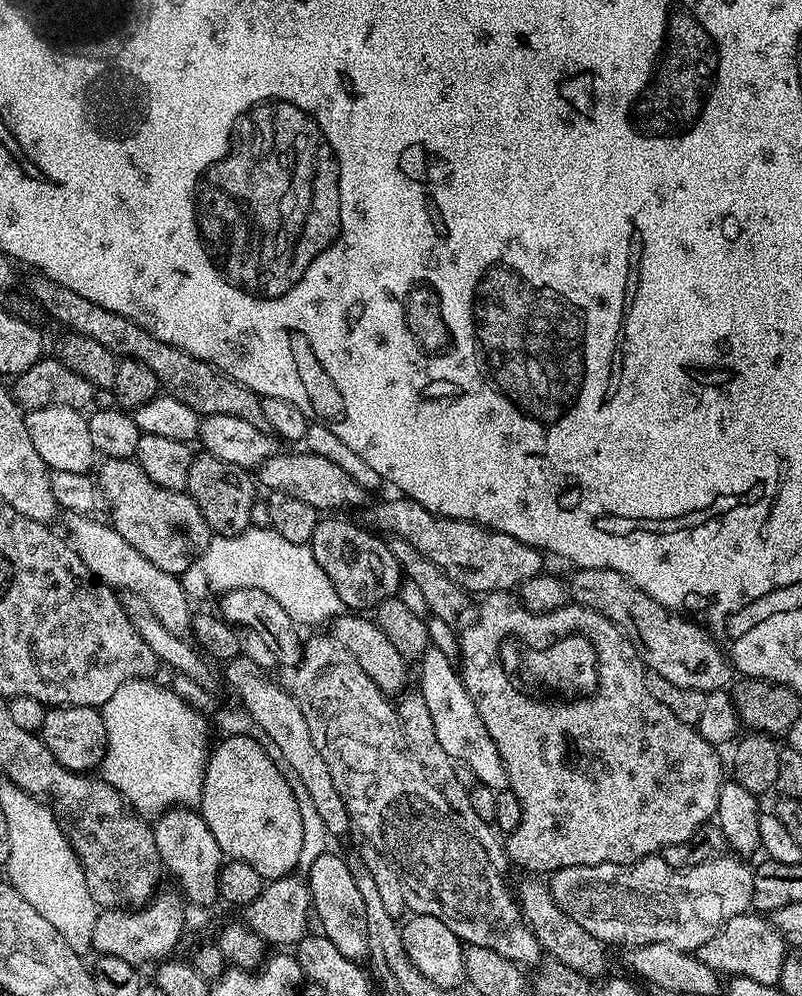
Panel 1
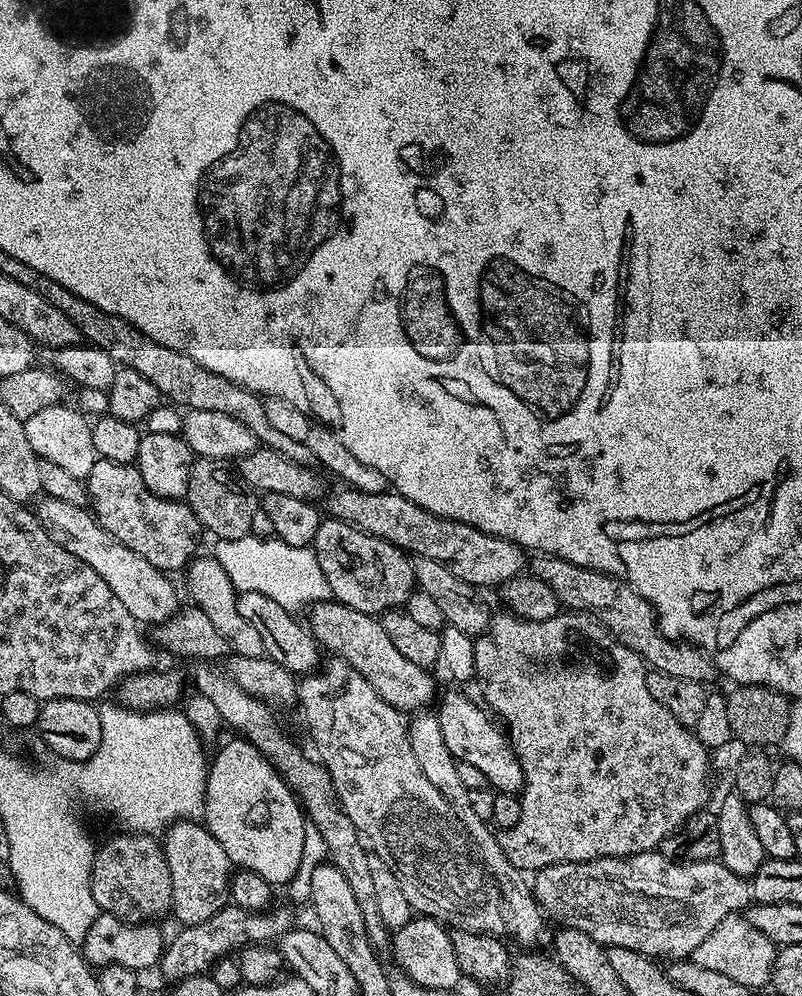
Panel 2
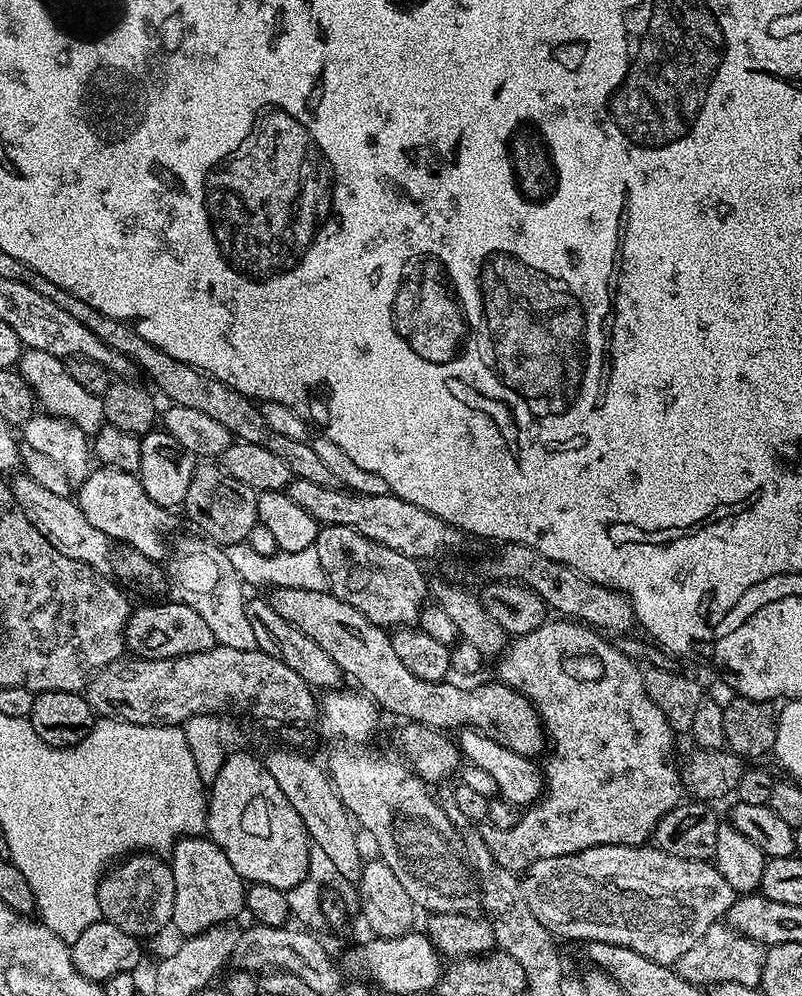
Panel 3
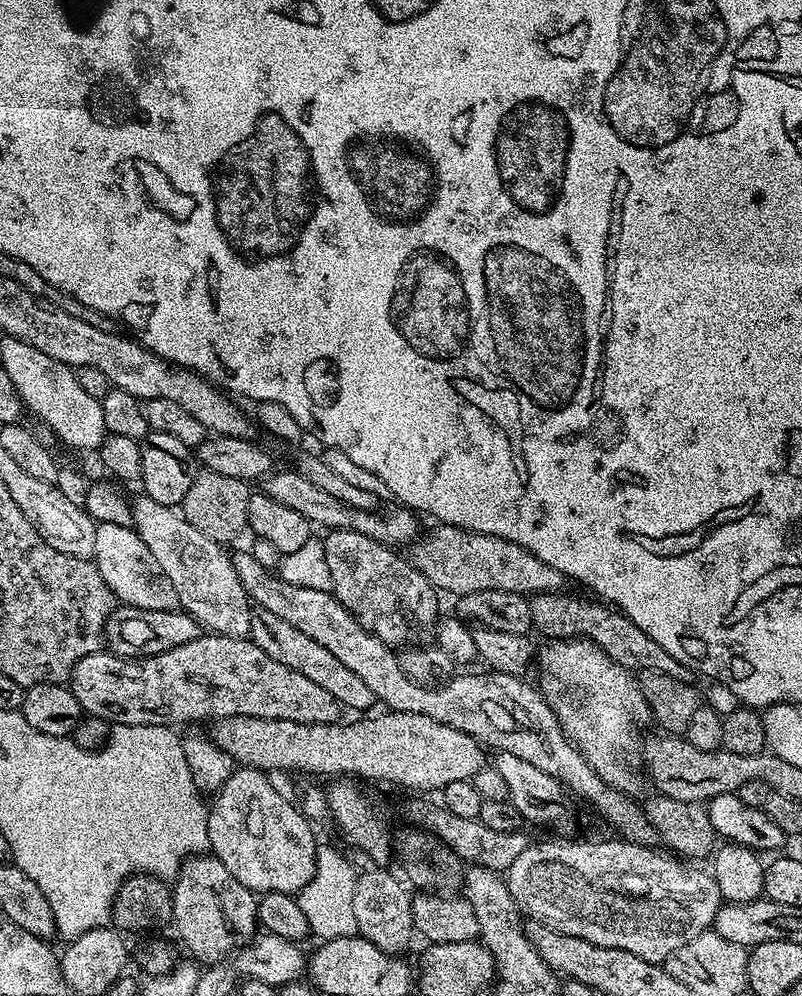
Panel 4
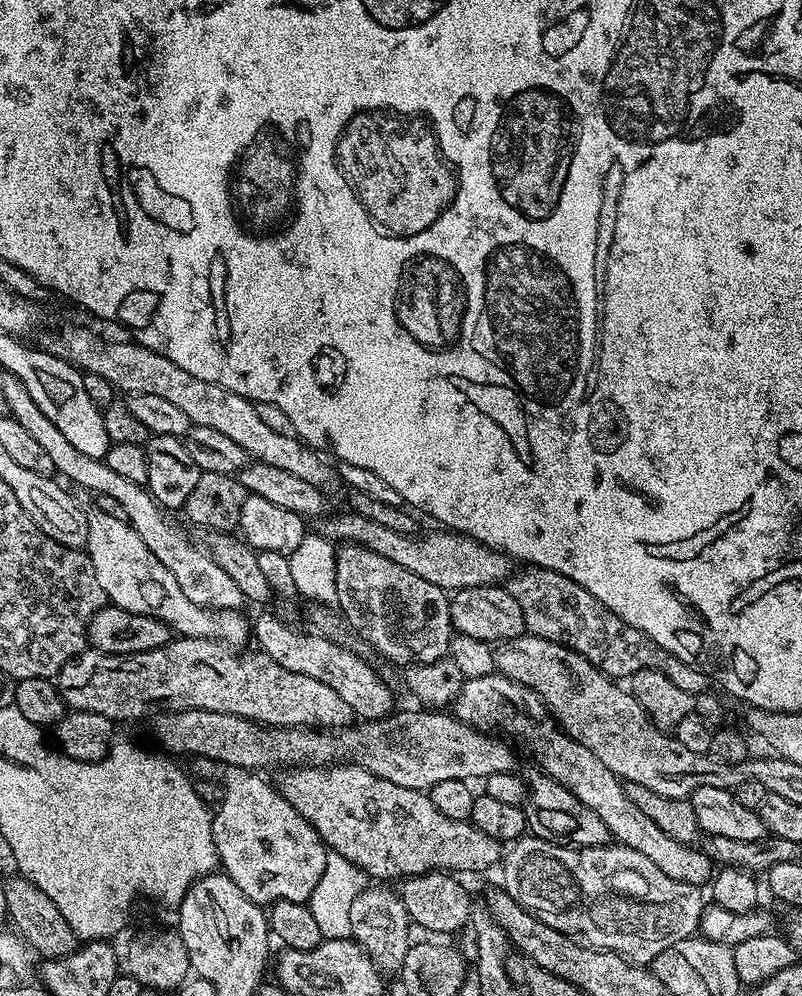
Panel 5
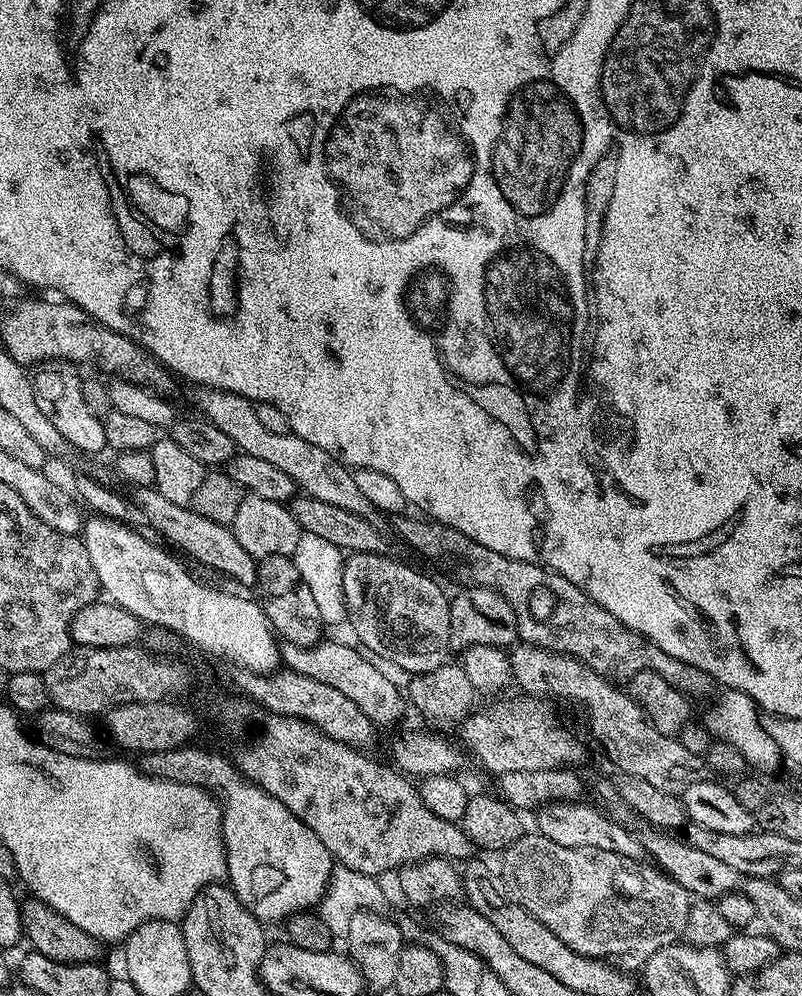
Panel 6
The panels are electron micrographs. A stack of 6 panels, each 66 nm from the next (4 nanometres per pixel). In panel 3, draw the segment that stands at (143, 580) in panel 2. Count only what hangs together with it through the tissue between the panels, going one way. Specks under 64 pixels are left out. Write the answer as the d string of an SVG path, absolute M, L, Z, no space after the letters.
M20 474L16 481L13 479L10 487L26 518L30 518L34 526L38 526L46 542L50 542L50 546L54 546L58 554L66 554L66 558L74 558L78 562L86 562L97 570L107 569L107 564L112 560L113 541L109 540L106 534L102 534L102 530L94 530L94 526L90 526L86 514L82 514L75 499L45 490L43 486L38 486L38 482L28 479L24 474Z

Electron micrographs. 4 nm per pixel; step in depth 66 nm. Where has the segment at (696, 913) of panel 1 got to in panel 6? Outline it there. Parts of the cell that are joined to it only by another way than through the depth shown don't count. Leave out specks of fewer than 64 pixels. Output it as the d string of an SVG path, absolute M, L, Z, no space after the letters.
M525 834L521 836L518 842L514 842L509 848L504 849L502 859L504 859L502 884L506 889L507 895L511 897L515 903L519 904L520 907L527 910L527 912L534 914L534 918L538 918L538 922L542 922L542 926L546 926L552 930L566 946L570 946L570 950L576 950L578 954L589 956L590 958L598 958L599 960L615 962L625 970L640 970L643 969L644 963L650 958L650 954L654 954L666 946L677 943L684 935L686 920L692 909L693 897L685 888L678 886L678 882L674 882L665 872L661 872L652 862L645 862L643 859L631 860L622 854L610 854L610 850L558 846L558 842L550 842L550 838L539 834Z

